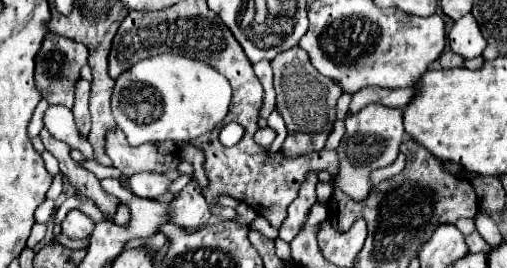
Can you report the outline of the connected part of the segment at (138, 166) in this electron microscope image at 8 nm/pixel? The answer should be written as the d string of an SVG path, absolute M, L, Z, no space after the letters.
M115 129L107 135L107 155L125 177L153 171L153 173L167 173L179 167L179 157L171 153L161 153L157 143L143 143L139 147L129 147L125 135Z

